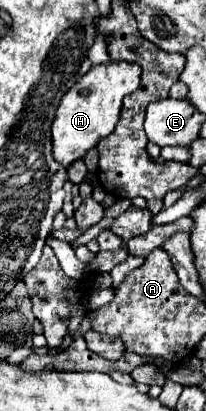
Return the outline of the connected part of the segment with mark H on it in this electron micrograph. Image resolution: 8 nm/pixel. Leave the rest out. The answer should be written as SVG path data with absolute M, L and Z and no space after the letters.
M111 61L109 65L95 65L91 67L77 83L71 87L57 109L57 117L53 121L53 157L63 167L69 167L73 161L83 159L83 155L95 147L103 137L113 133L121 101L125 95L139 89L141 83L141 67L129 61Z

